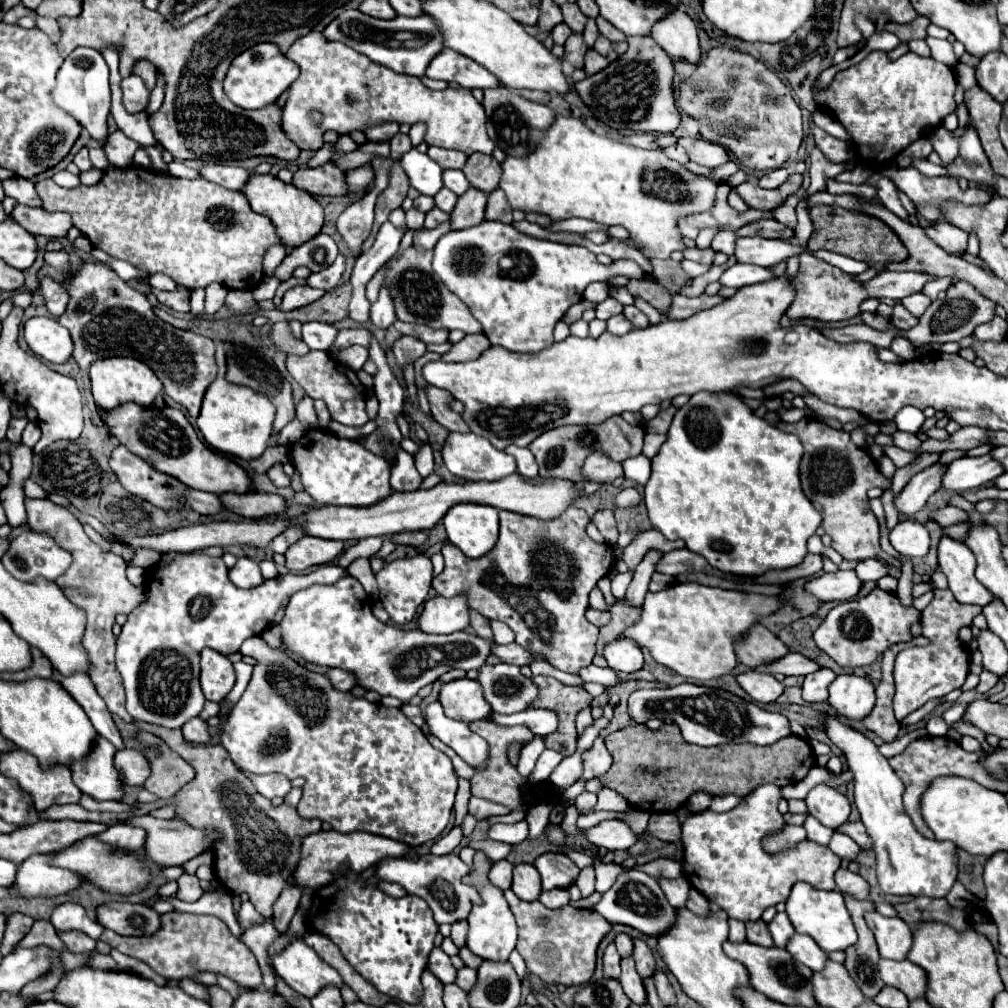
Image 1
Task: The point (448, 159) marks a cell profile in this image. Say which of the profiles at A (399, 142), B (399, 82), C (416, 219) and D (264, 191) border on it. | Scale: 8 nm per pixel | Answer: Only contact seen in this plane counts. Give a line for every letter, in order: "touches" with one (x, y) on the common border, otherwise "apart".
A: apart
B: touches (451, 149)
C: apart
D: apart

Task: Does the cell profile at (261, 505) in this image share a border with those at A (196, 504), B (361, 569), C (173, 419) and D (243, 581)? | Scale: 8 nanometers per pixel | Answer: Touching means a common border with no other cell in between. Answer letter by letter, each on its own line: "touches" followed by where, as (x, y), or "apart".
A: touches (220, 501)
B: apart
C: touches (235, 492)
D: apart

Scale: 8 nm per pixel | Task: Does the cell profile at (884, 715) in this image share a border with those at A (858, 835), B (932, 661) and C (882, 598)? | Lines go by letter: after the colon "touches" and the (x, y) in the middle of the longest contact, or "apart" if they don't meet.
A: apart
B: touches (893, 674)
C: touches (896, 643)

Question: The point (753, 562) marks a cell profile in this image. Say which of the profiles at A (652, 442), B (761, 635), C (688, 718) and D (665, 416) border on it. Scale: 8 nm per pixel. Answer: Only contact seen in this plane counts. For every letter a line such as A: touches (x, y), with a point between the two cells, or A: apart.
A: touches (660, 447)
B: apart
C: apart
D: touches (671, 421)

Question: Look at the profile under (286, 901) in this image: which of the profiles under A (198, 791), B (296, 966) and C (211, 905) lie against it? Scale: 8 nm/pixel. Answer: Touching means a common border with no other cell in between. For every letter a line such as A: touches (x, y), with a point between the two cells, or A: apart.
A: touches (275, 901)
B: touches (295, 911)
C: apart

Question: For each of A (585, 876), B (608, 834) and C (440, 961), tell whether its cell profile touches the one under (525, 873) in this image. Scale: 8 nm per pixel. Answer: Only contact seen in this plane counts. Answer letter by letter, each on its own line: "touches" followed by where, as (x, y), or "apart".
A: apart
B: apart
C: apart

